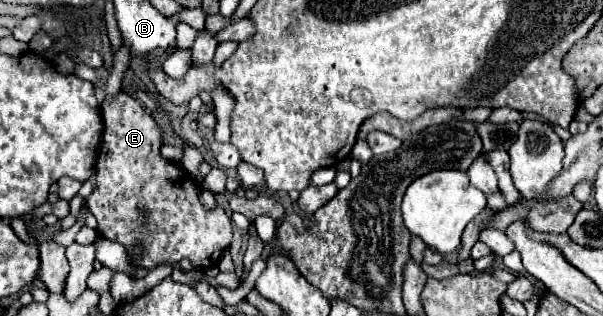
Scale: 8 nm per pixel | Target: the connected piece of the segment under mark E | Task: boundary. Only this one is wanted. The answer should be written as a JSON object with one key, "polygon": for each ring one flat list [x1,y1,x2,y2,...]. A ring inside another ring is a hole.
{"polygon":[[120,92,118,96,104,98,102,120,104,120,104,136,96,160,96,188,86,198,88,210,98,220,98,234,102,238,124,244,124,248,130,248,136,240,144,242,144,252,140,256,142,268,154,268,158,264,176,264,182,258,188,258,200,270,218,264,222,252,232,242,232,220,220,206,216,206,212,212,206,212,200,202,200,188,192,182,192,178,186,176,186,172,180,166,160,156,162,134,154,118,138,104,138,100,134,100,126,92],[140,208,146,210,146,218,142,220,140,220],[150,222,152,224,156,222,156,230,152,232,148,230]]}

